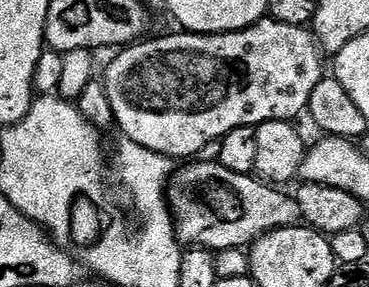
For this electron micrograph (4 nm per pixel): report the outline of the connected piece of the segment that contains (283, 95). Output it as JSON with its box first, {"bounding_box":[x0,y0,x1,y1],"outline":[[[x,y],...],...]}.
{"bounding_box":[103,17,323,161],"outline":[[[266,17],[242,31],[224,31],[221,35],[180,34],[165,35],[162,39],[147,40],[148,38],[146,38],[144,41],[138,41],[126,46],[124,49],[118,50],[114,54],[117,56],[110,61],[109,68],[106,69],[105,75],[103,74],[105,93],[107,95],[107,101],[113,110],[113,121],[116,130],[121,130],[122,132],[120,134],[124,138],[129,139],[132,143],[138,143],[143,149],[154,151],[160,155],[168,155],[174,161],[185,161],[190,157],[200,156],[197,154],[208,143],[216,144],[227,133],[231,133],[231,129],[239,129],[240,127],[251,127],[255,129],[260,123],[266,123],[272,119],[296,120],[296,115],[300,111],[302,114],[308,108],[311,93],[315,89],[315,85],[319,85],[319,81],[323,78],[323,71],[321,71],[323,52],[318,47],[312,30],[305,27],[287,25],[286,23],[281,23],[278,19]]]}

